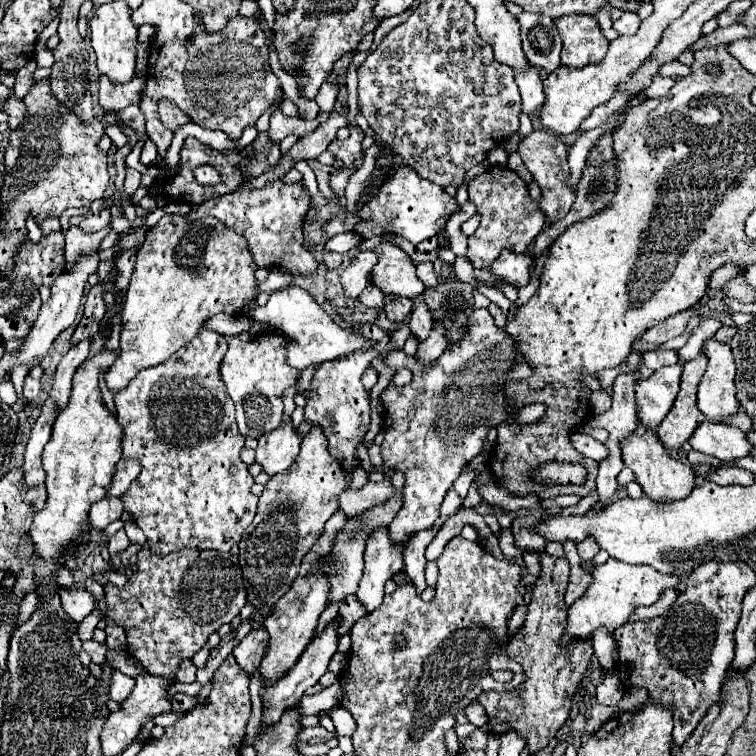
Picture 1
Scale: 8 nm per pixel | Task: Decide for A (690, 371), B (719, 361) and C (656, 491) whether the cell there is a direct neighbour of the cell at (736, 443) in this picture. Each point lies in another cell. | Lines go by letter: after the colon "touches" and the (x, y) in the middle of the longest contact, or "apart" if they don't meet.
A: touches (695, 429)
B: touches (714, 422)
C: apart

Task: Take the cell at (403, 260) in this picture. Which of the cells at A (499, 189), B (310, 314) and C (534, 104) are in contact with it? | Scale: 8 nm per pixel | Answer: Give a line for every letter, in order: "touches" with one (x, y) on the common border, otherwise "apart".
A: apart
B: apart
C: apart

